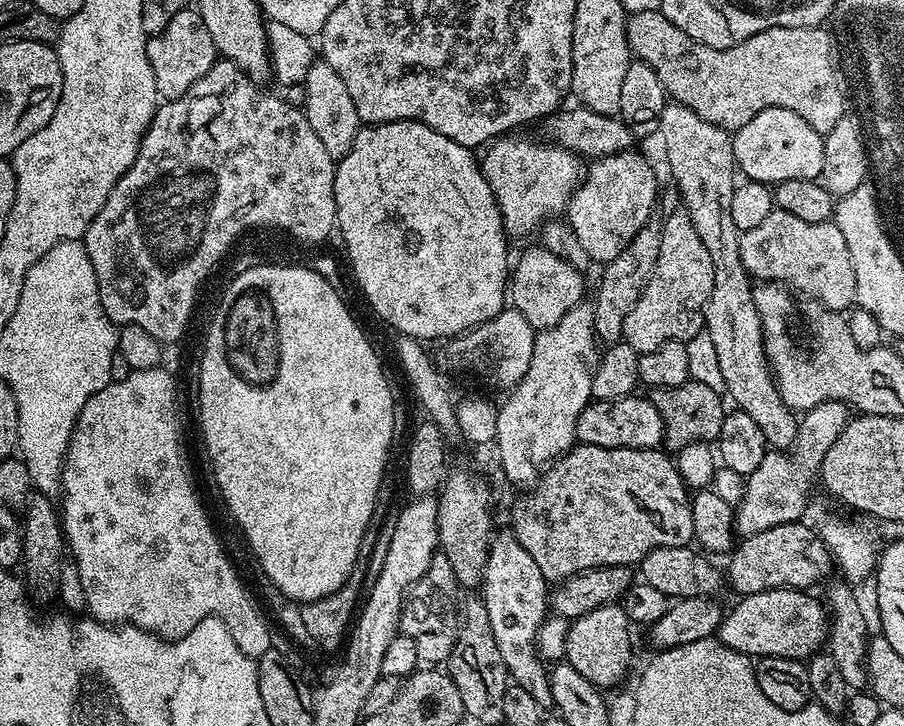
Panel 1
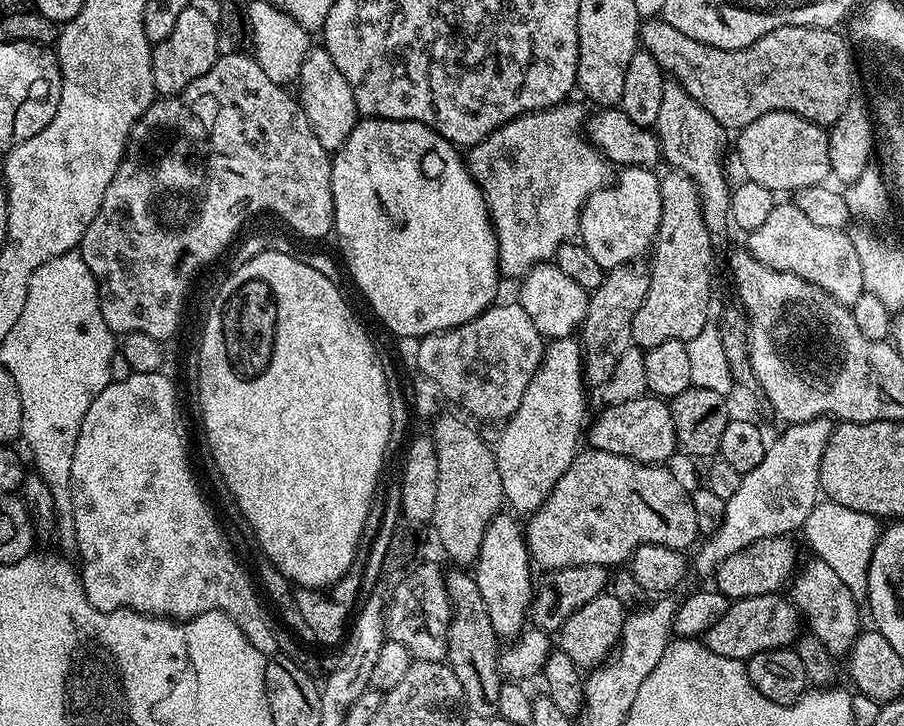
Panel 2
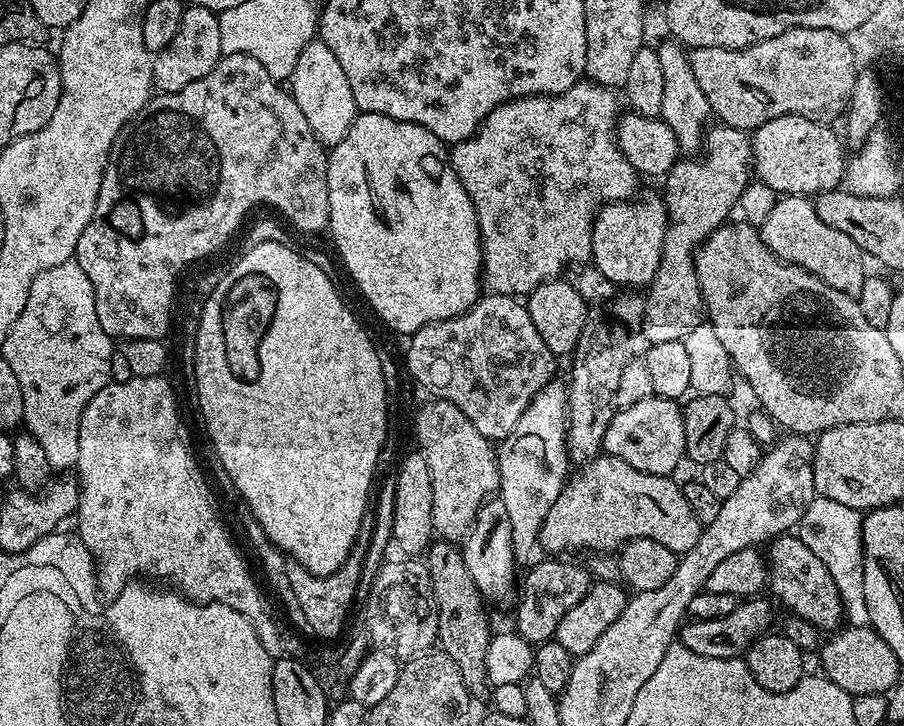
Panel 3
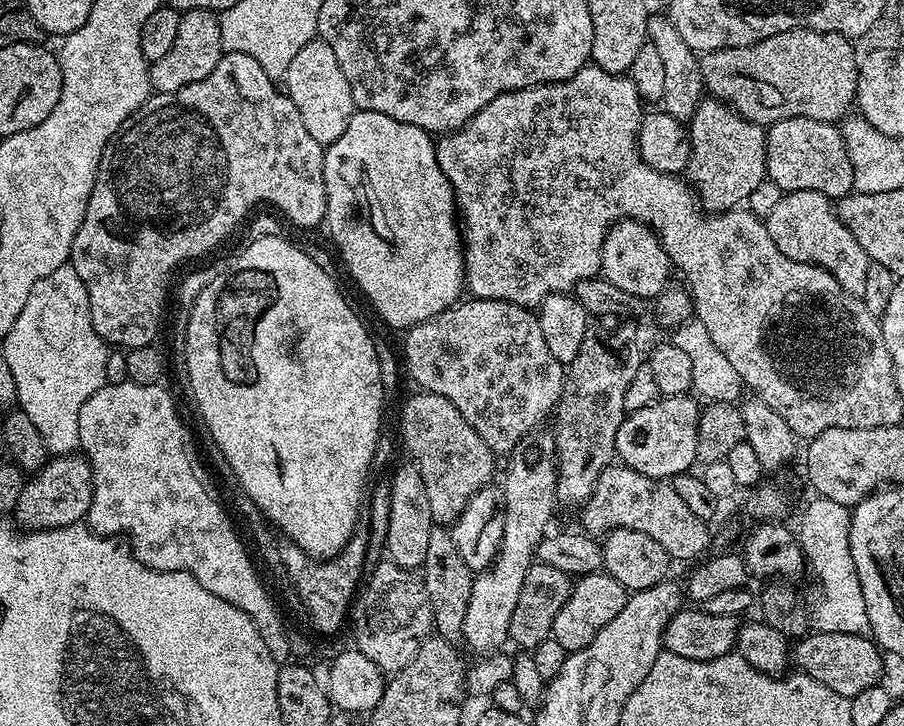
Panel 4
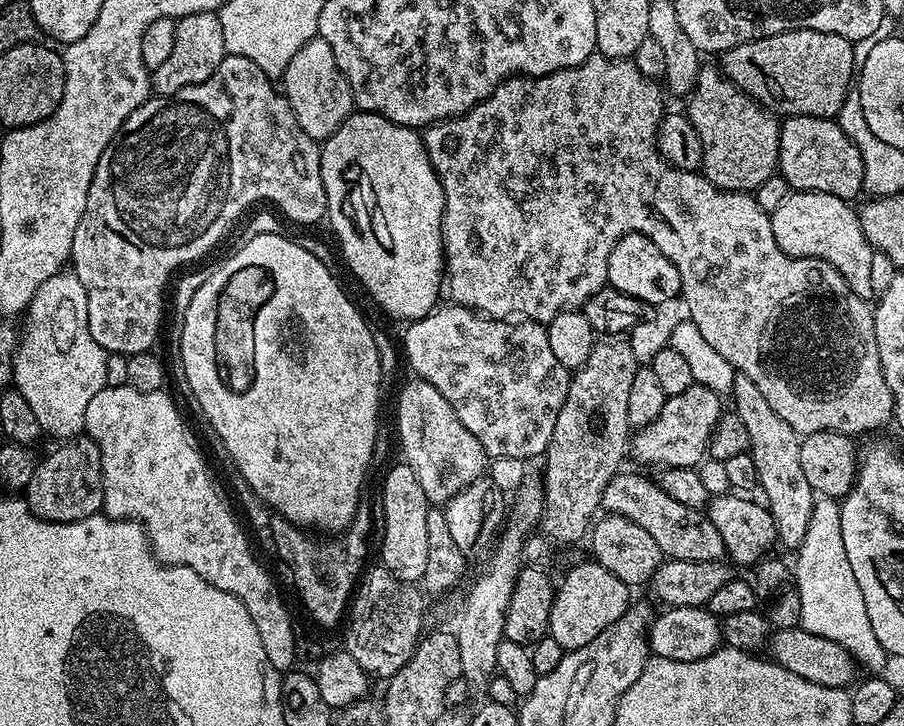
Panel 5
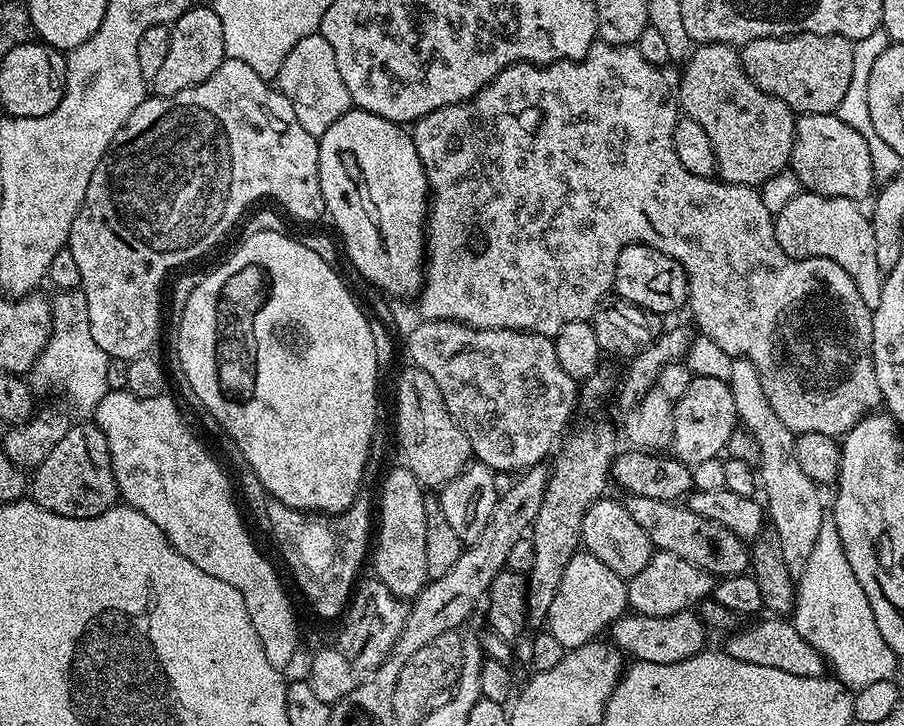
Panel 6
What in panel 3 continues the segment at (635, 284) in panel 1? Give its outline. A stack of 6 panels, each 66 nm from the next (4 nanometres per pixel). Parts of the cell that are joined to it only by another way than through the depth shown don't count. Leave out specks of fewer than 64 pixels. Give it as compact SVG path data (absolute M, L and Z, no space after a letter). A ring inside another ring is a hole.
M624 290L612 297L607 305L608 316L612 320L589 318L578 334L576 348L570 354L572 377L566 380L568 390L568 458L573 465L583 466L589 460L601 455L606 426L618 407L616 391L618 381L626 366L634 359L632 336L616 320L632 320L643 317L646 300L643 295L632 290Z

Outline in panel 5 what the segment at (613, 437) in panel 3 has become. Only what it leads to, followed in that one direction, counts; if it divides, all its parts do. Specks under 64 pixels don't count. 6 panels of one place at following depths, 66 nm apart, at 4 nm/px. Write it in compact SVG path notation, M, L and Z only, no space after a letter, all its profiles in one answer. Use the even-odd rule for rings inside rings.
M692 383L690 390L665 399L658 418L645 428L635 429L630 440L630 456L644 464L660 464L664 468L696 468L705 459L708 442L720 421L722 396L706 386Z

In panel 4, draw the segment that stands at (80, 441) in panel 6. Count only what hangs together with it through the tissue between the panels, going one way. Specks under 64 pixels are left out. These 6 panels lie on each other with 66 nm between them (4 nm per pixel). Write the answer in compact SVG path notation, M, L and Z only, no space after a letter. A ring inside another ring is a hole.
M58 456L49 459L48 465L31 478L25 479L22 494L18 494L14 516L24 523L25 529L33 532L65 528L71 524L81 523L87 517L93 494L92 467L88 465L87 456Z

